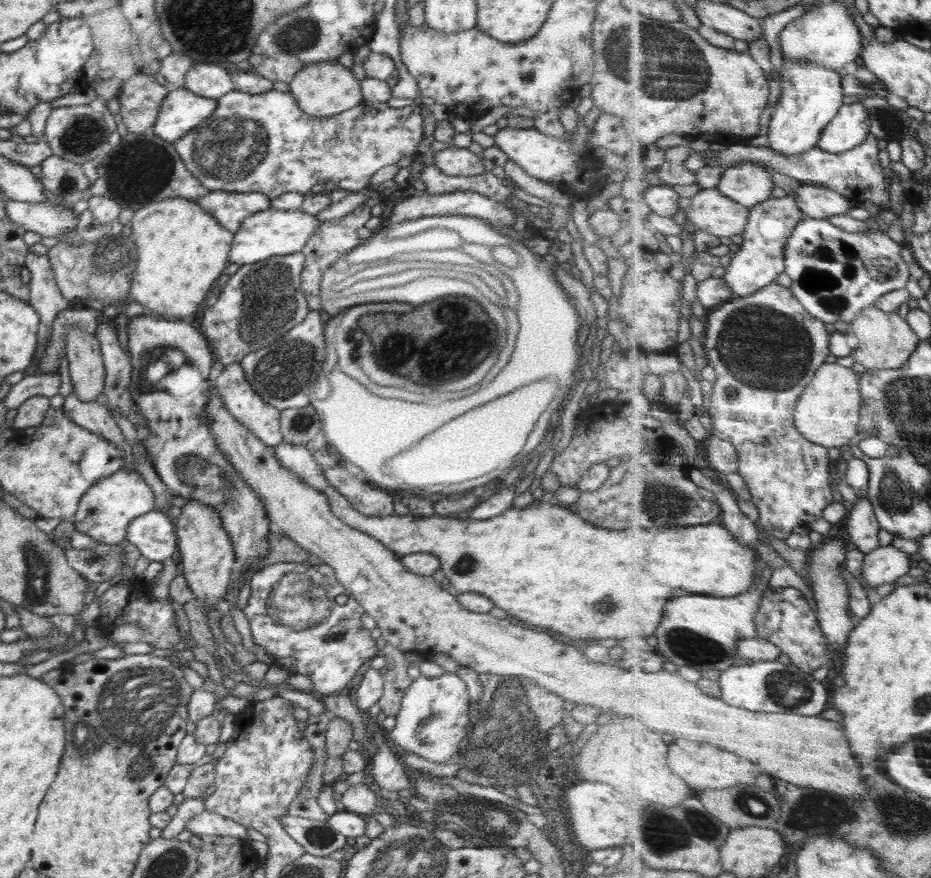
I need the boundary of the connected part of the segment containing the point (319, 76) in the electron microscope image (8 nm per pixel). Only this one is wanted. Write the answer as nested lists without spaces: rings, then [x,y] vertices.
[[[338,61],[312,62],[301,68],[289,83],[290,91],[298,106],[306,113],[316,117],[331,117],[360,104],[364,98],[361,82],[350,69]]]

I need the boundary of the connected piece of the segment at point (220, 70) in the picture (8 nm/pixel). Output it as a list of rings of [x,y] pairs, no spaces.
[[[196,63],[187,72],[184,88],[198,96],[219,99],[235,91],[230,74],[220,65]]]

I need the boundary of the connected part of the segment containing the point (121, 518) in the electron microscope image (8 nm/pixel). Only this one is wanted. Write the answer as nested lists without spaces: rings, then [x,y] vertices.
[[[121,469],[108,478],[100,479],[82,496],[72,521],[77,532],[104,544],[119,544],[127,536],[127,526],[137,516],[154,510],[155,497],[144,478],[134,471]]]

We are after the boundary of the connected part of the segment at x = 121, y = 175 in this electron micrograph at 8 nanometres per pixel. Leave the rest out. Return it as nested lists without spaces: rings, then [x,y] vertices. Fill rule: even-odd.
[[[128,132],[121,136],[121,142],[121,147],[108,151],[102,156],[102,163],[96,167],[97,179],[89,188],[92,197],[105,196],[115,200],[121,208],[132,208],[135,211],[151,202],[160,202],[175,196],[196,200],[212,191],[202,186],[197,178],[185,169],[174,145],[153,132]]]

